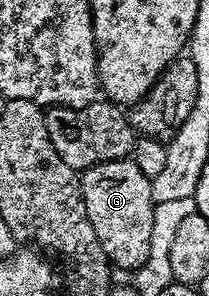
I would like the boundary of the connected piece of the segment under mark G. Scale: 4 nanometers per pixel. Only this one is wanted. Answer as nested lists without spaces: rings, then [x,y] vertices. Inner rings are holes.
[[[127,158],[100,162],[96,166],[85,169],[81,173],[80,183],[84,210],[88,210],[88,222],[92,222],[92,230],[96,230],[96,239],[100,241],[104,254],[115,269],[123,268],[129,274],[136,273],[139,268],[145,266],[149,256],[155,205],[150,186],[151,179],[145,176],[133,158]]]

